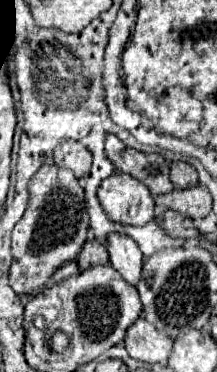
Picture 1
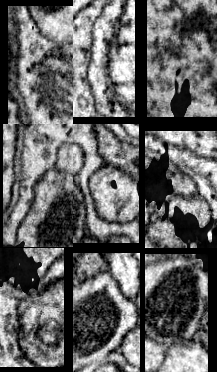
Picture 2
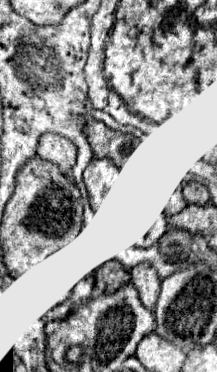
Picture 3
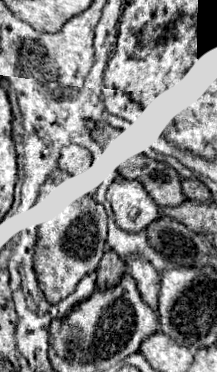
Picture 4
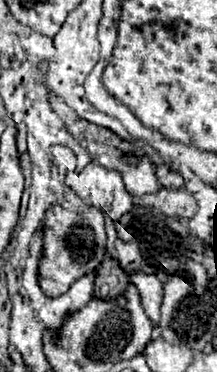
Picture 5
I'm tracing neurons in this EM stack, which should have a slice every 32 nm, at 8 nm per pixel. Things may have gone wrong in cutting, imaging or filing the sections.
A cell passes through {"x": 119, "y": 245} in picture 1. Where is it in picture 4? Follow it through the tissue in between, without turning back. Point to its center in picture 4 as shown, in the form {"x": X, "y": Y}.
{"x": 146, "y": 277}

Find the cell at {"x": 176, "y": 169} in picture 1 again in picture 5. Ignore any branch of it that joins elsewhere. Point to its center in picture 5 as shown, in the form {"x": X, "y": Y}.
{"x": 170, "y": 177}

